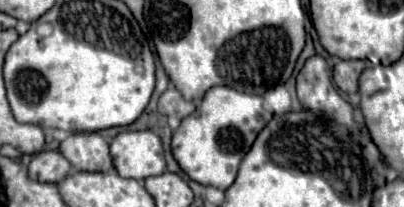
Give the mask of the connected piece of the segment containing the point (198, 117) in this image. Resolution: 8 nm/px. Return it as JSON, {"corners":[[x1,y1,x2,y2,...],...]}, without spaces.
{"corners":[[213,86,205,92,199,108,191,116,183,118,181,126,173,132,173,158,191,180,203,186,227,190,235,182,239,162,269,120,271,114,263,110,261,96,237,92,229,86]]}

